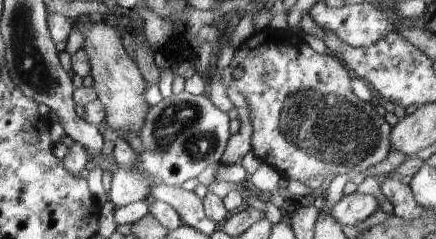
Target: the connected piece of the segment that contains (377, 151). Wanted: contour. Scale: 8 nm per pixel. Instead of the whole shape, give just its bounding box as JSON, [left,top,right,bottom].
[222,26,391,183]

